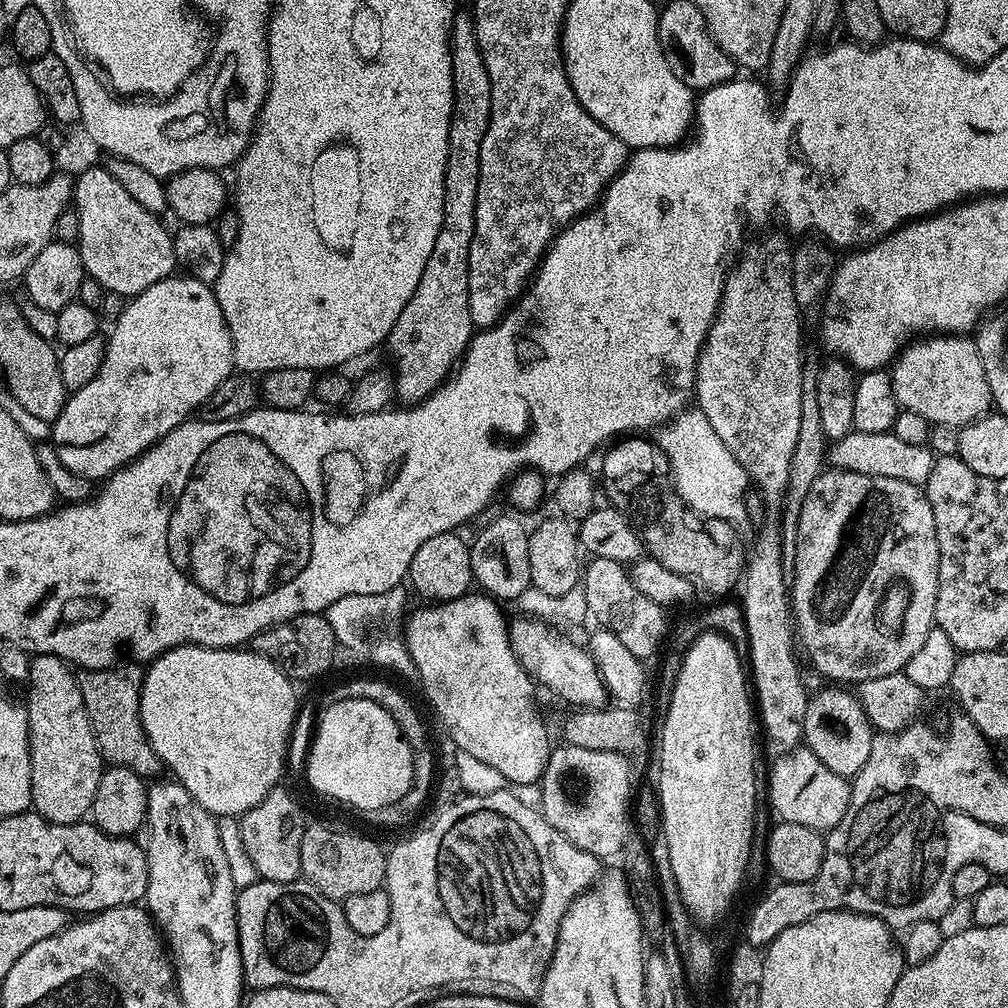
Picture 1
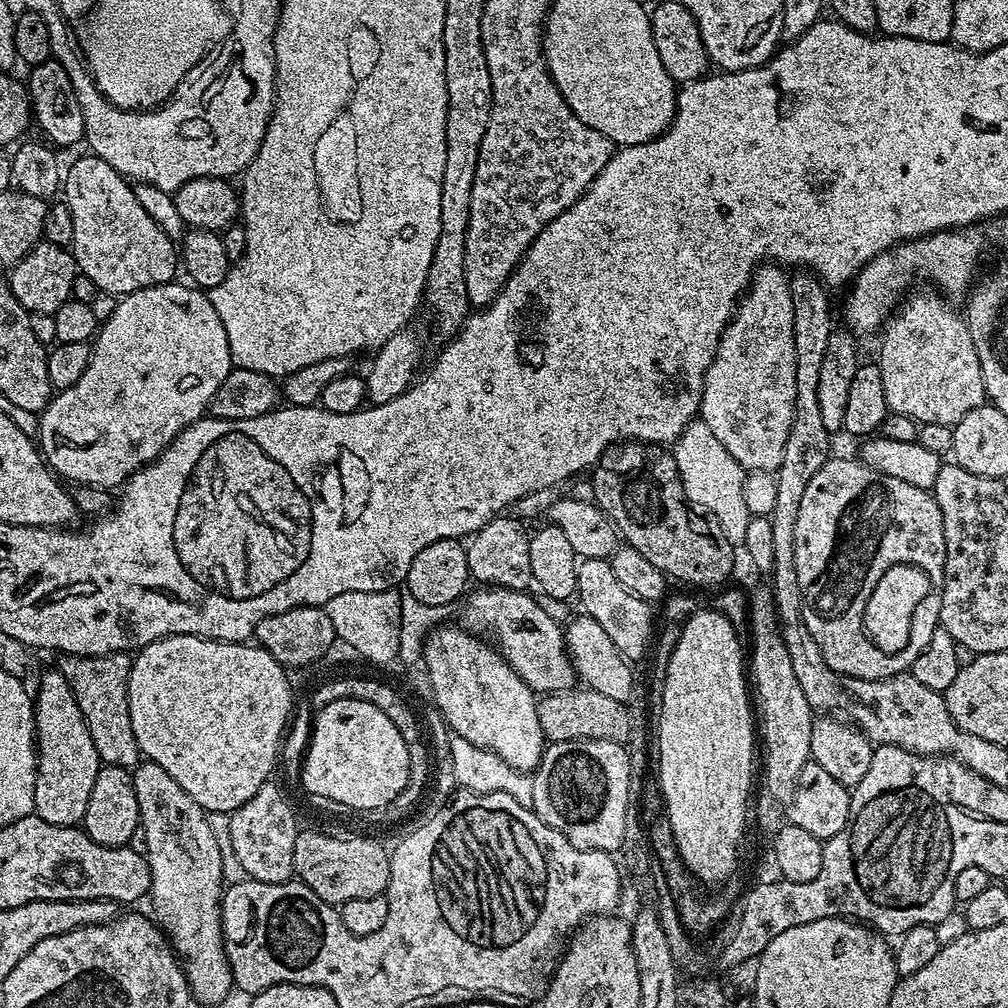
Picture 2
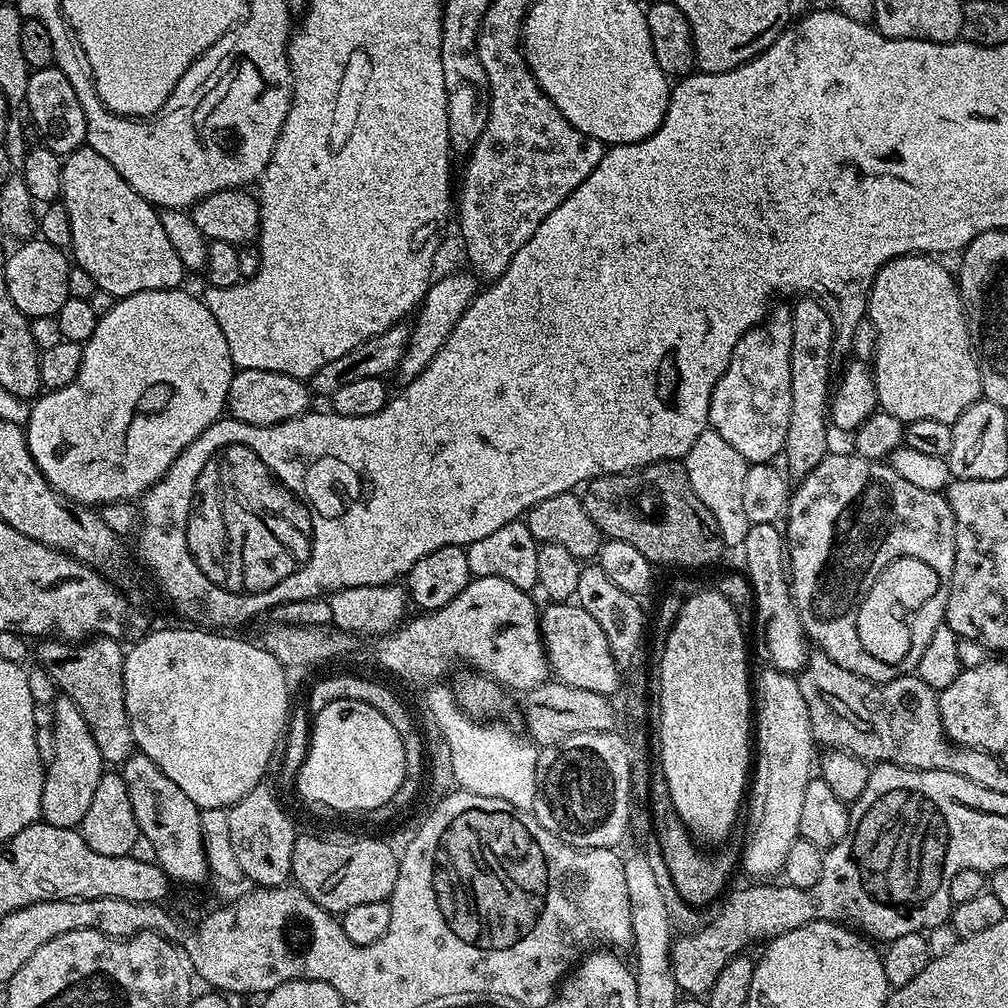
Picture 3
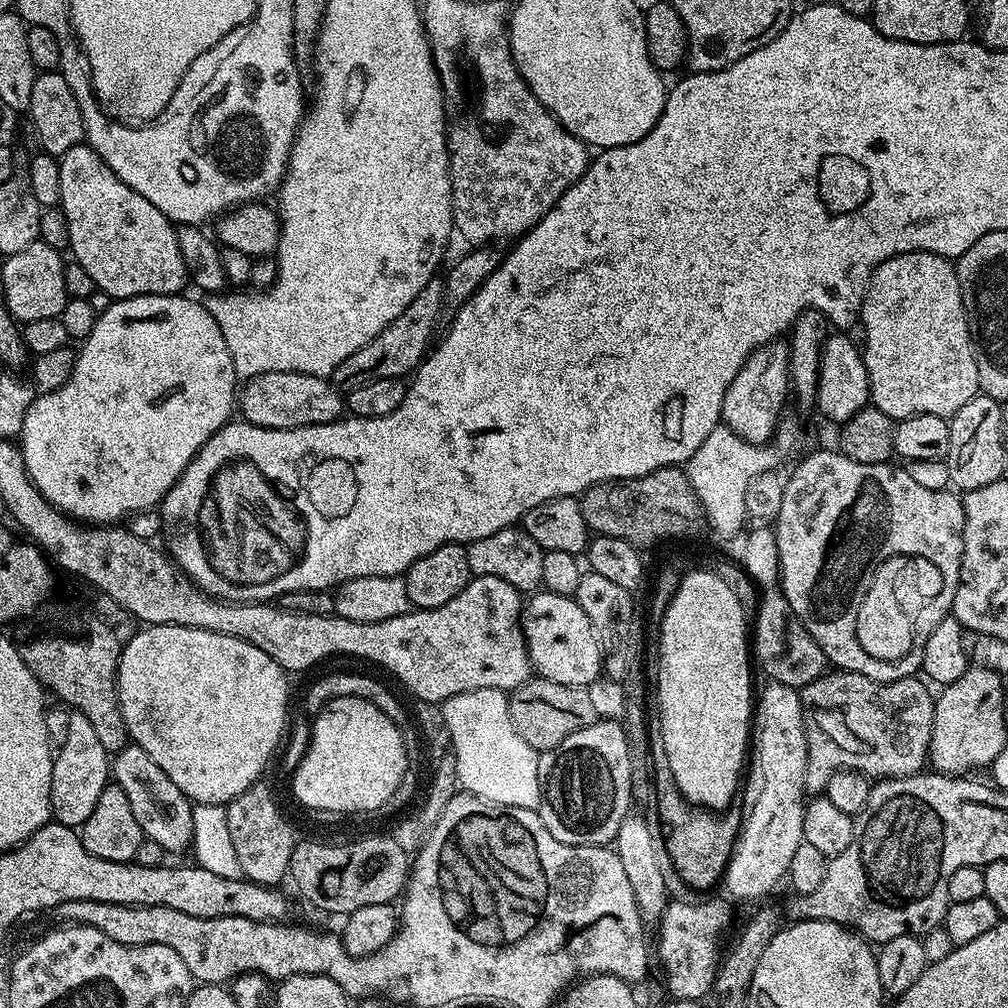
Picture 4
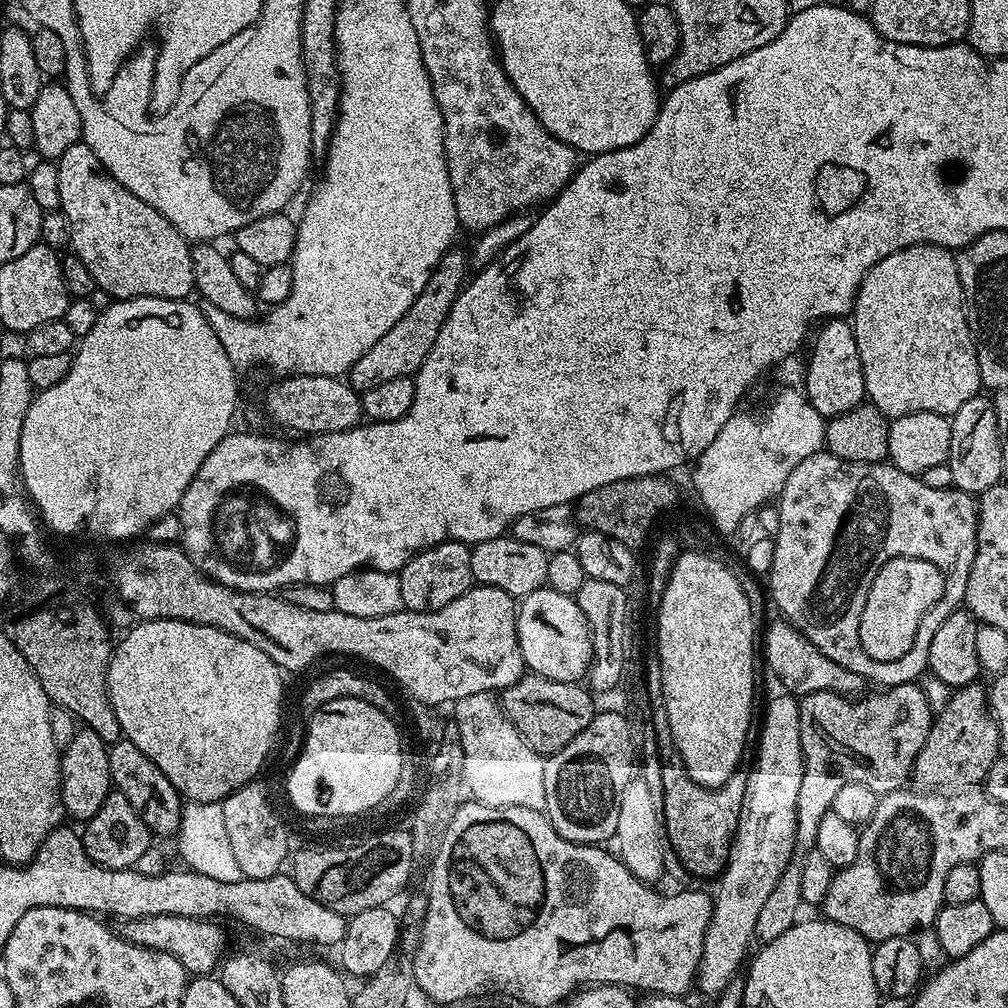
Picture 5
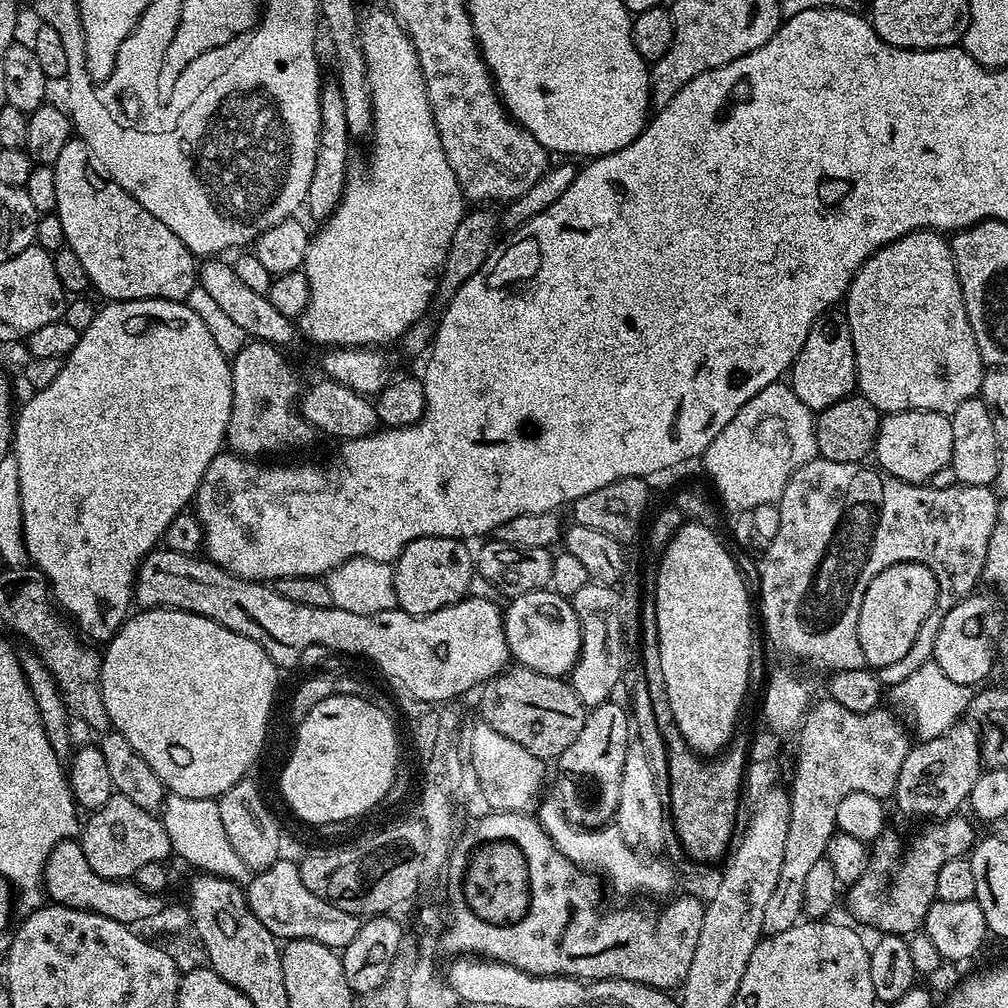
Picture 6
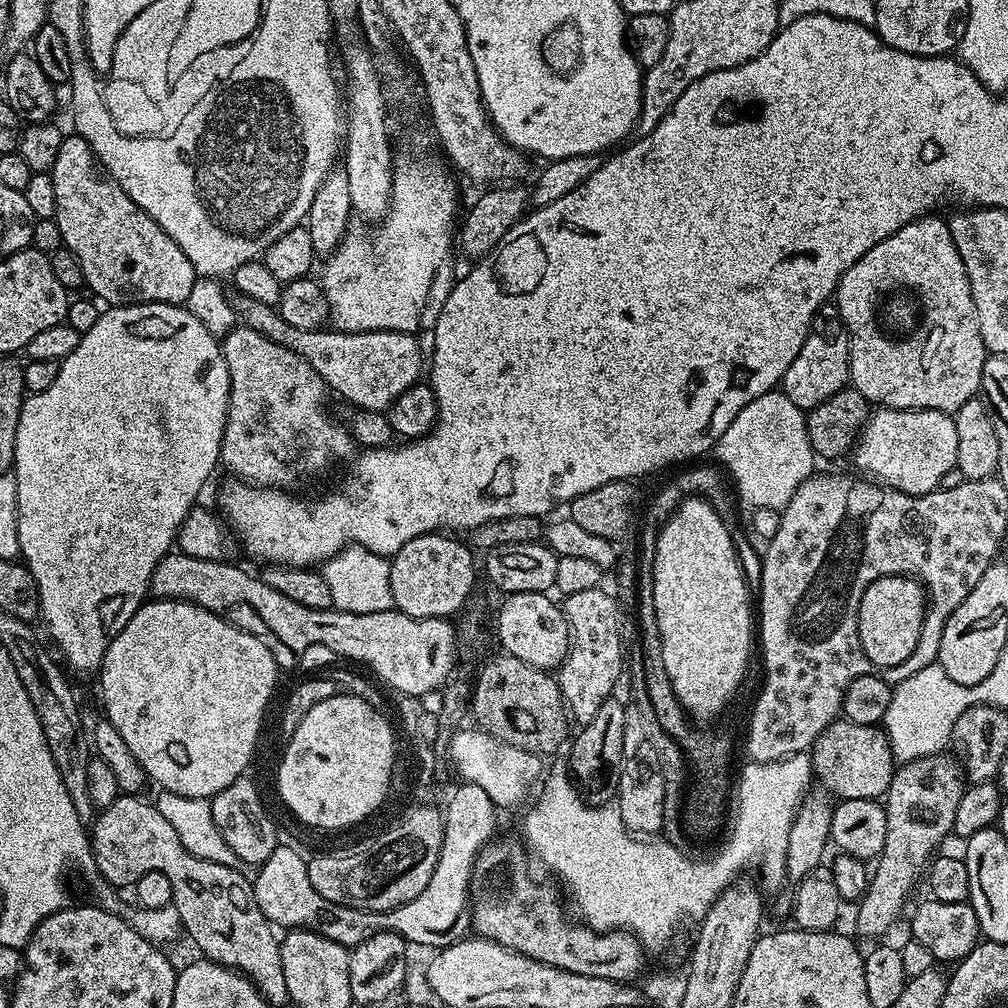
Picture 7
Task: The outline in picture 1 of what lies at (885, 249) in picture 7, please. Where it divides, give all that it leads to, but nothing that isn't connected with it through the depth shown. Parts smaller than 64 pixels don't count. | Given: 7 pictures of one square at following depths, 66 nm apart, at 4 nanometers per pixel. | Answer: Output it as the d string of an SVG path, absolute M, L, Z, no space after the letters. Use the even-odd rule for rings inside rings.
M928 334L923 338L913 339L892 361L890 371L897 404L903 411L922 414L922 418L926 418L929 425L945 424L959 430L971 420L979 420L993 407L990 386L982 370L982 358L976 349L975 339L967 335Z

